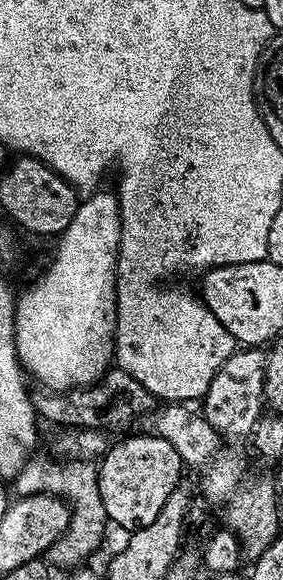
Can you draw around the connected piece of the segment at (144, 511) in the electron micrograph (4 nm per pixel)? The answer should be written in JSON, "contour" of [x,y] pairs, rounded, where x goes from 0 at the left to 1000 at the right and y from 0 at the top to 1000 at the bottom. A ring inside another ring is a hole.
{"contour":[[[537,745],[470,748],[403,769],[396,764],[353,784],[339,809],[350,855],[360,857],[382,898],[399,907],[431,907],[442,917],[502,914],[544,900],[576,869],[590,869],[590,855],[604,855],[604,848],[618,848],[647,828],[647,798],[633,779],[618,779],[601,762]]]}

